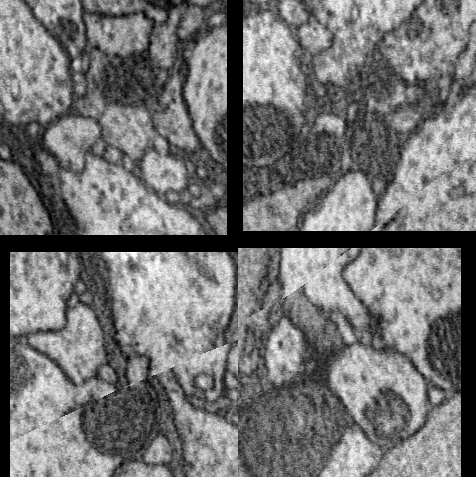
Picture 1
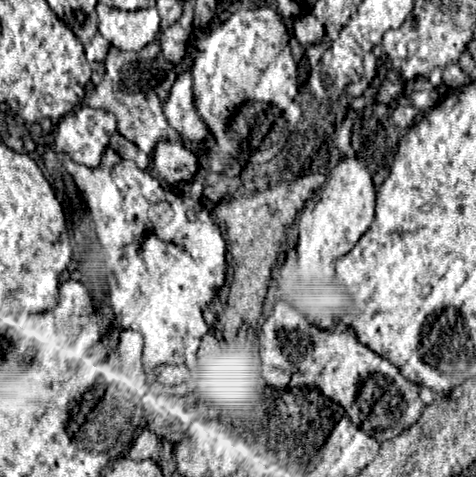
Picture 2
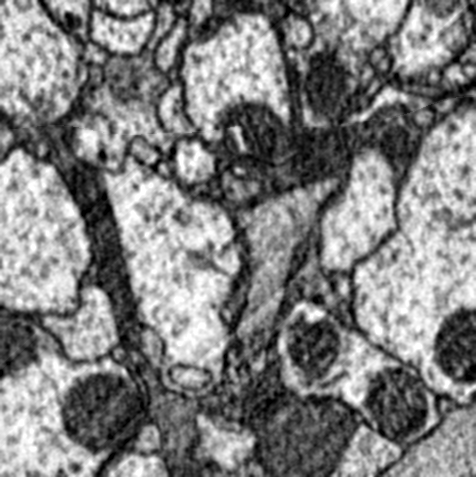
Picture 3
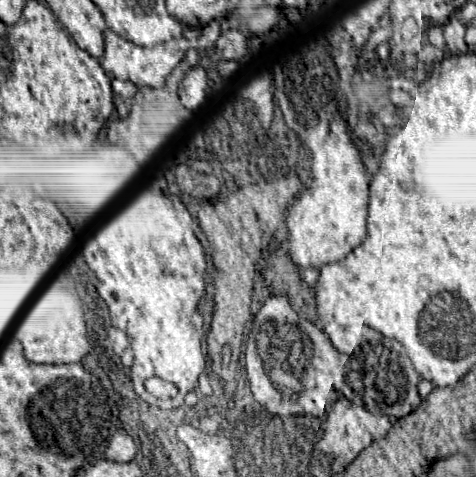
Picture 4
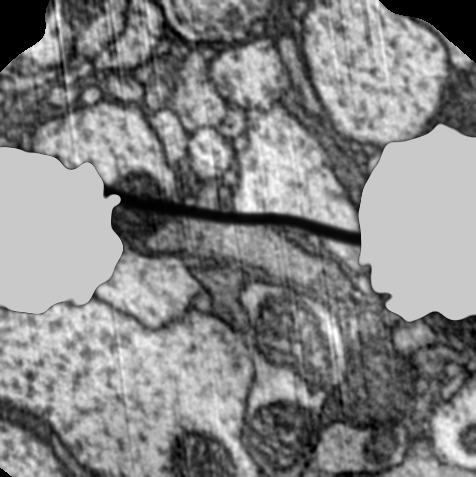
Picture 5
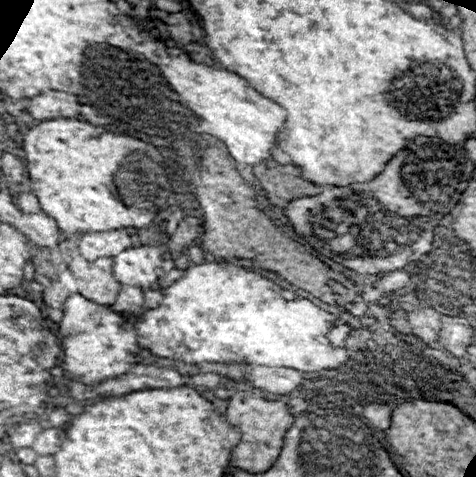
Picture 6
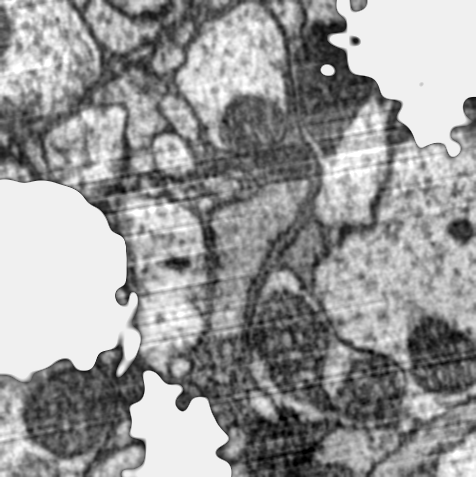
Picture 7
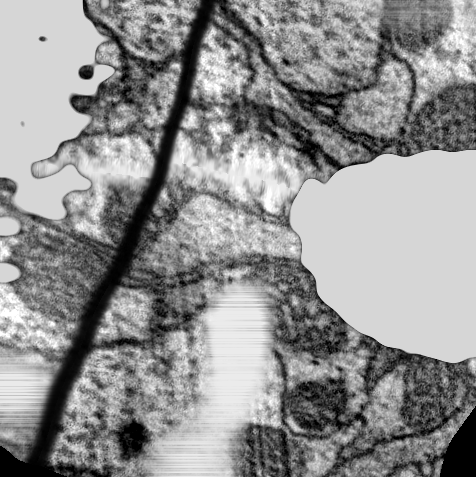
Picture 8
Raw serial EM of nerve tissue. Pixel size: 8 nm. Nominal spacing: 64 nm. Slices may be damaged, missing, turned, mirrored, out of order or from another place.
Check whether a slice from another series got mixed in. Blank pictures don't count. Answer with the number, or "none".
none

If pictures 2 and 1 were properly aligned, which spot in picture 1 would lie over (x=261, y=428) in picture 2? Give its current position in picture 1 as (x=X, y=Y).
(x=266, y=435)

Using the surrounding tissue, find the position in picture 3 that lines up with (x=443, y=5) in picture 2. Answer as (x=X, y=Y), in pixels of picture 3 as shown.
(x=439, y=10)

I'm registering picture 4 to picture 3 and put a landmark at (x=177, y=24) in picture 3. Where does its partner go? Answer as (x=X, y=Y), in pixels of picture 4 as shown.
(x=204, y=59)

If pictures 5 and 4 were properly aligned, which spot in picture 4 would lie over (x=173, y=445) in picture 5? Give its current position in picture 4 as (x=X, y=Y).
(x=447, y=293)

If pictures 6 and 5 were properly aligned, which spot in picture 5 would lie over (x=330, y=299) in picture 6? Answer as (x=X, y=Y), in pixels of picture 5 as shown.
(x=339, y=267)

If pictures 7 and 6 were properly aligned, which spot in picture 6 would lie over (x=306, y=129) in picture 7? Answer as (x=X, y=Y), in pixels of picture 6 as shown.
(x=162, y=134)

